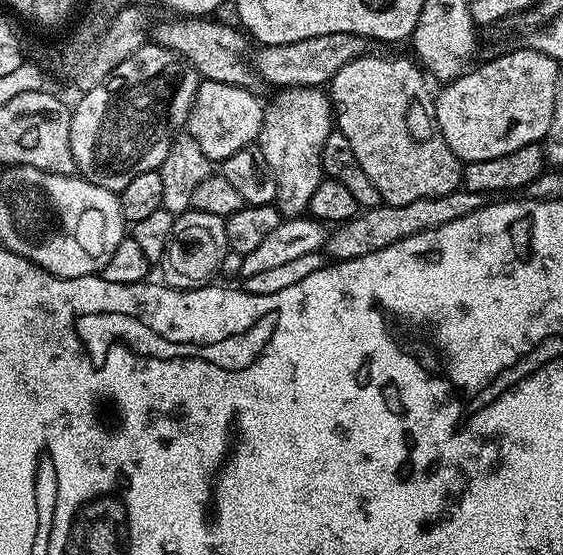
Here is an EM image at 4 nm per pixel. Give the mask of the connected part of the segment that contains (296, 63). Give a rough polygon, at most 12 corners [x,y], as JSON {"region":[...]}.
{"region":[[358,34],[261,46],[258,75],[275,88],[324,87],[367,50]]}

